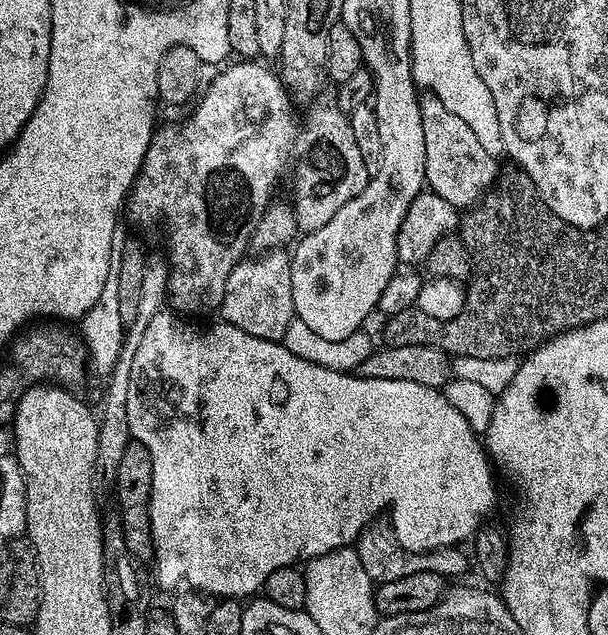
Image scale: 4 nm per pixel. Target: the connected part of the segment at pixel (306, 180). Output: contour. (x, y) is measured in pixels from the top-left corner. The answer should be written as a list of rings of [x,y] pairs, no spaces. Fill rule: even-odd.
[[[235,61],[232,67],[224,66],[216,74],[215,80],[202,92],[198,102],[194,104],[194,107],[196,106],[195,112],[180,127],[167,127],[164,131],[162,128],[158,133],[152,135],[151,144],[145,153],[143,167],[139,171],[139,176],[135,178],[135,184],[131,186],[131,194],[125,200],[126,214],[127,211],[131,214],[133,222],[151,223],[154,219],[160,219],[163,222],[163,227],[167,230],[168,257],[166,256],[166,258],[169,260],[169,274],[167,277],[169,307],[170,310],[182,313],[187,317],[207,315],[210,311],[212,313],[218,312],[221,301],[225,297],[225,281],[229,281],[229,273],[233,273],[233,269],[238,265],[239,260],[248,254],[251,238],[257,229],[257,223],[261,221],[265,209],[270,207],[273,202],[271,190],[274,189],[279,174],[286,169],[287,163],[291,163],[291,171],[295,174],[293,206],[295,208],[295,220],[299,223],[300,232],[303,233],[321,229],[321,225],[328,223],[333,217],[333,213],[337,213],[337,209],[341,209],[341,205],[353,201],[353,197],[357,197],[357,193],[361,193],[361,189],[365,189],[369,178],[368,164],[363,162],[361,149],[357,149],[357,141],[353,141],[353,129],[351,128],[348,112],[340,110],[334,102],[319,103],[320,101],[315,101],[308,106],[312,107],[307,111],[307,120],[303,124],[295,123],[295,115],[291,112],[293,99],[287,88],[283,86],[282,78],[274,70],[271,72],[269,68],[262,67],[262,65],[267,66],[259,61]]]

